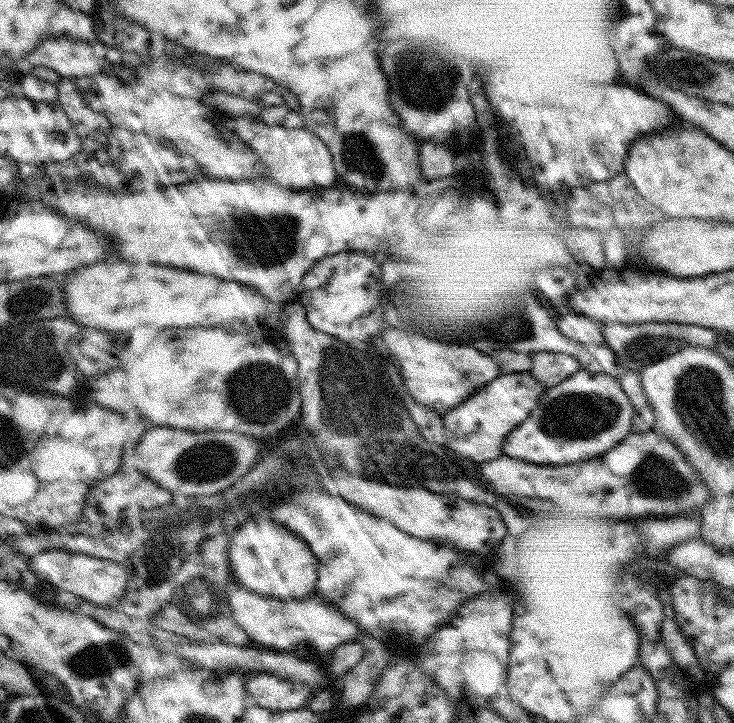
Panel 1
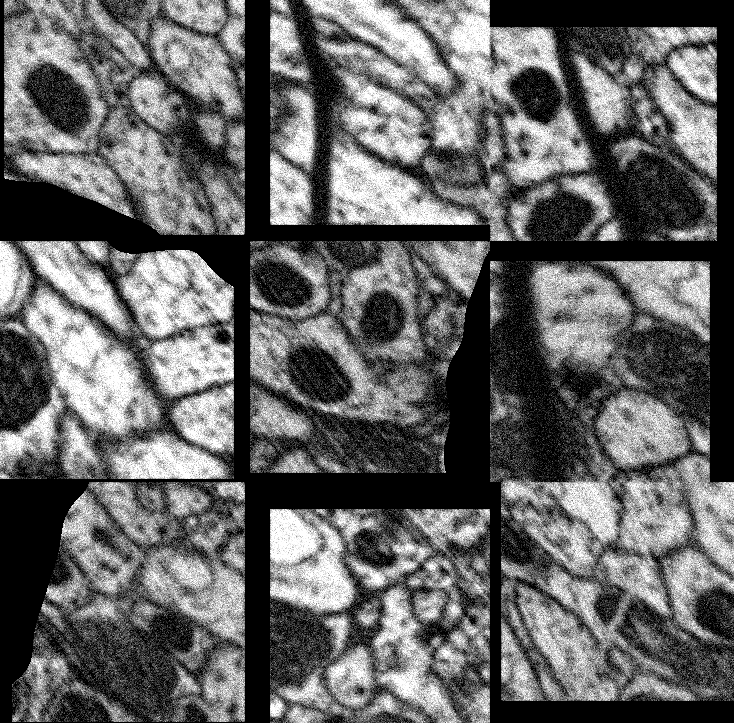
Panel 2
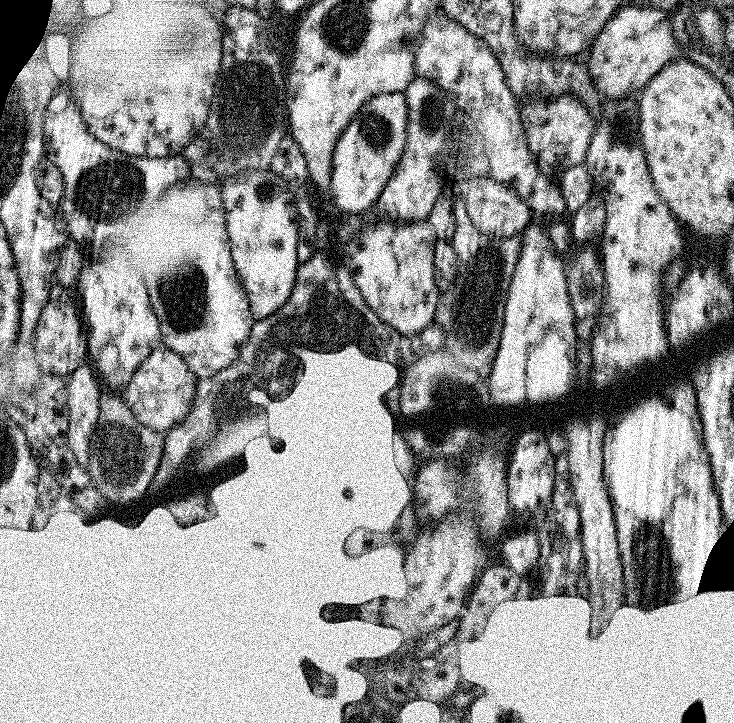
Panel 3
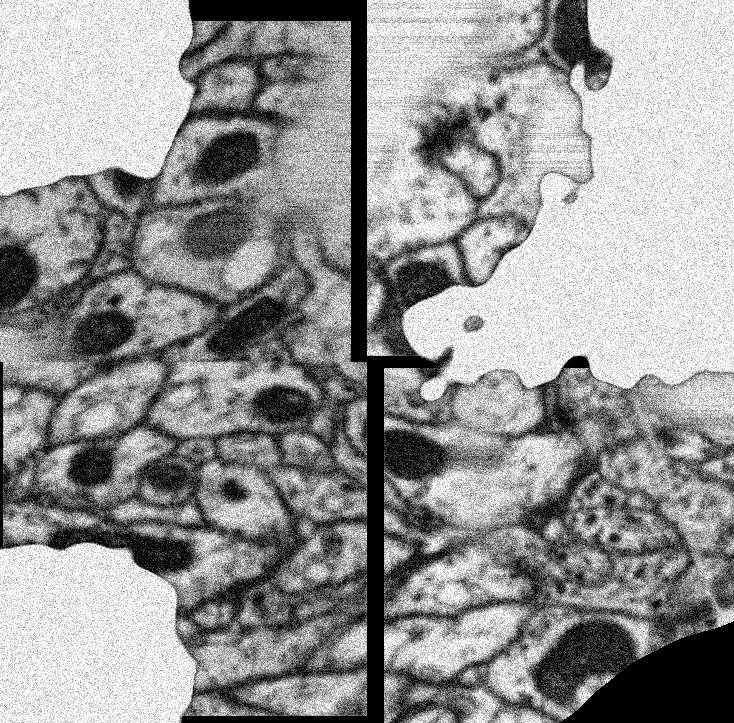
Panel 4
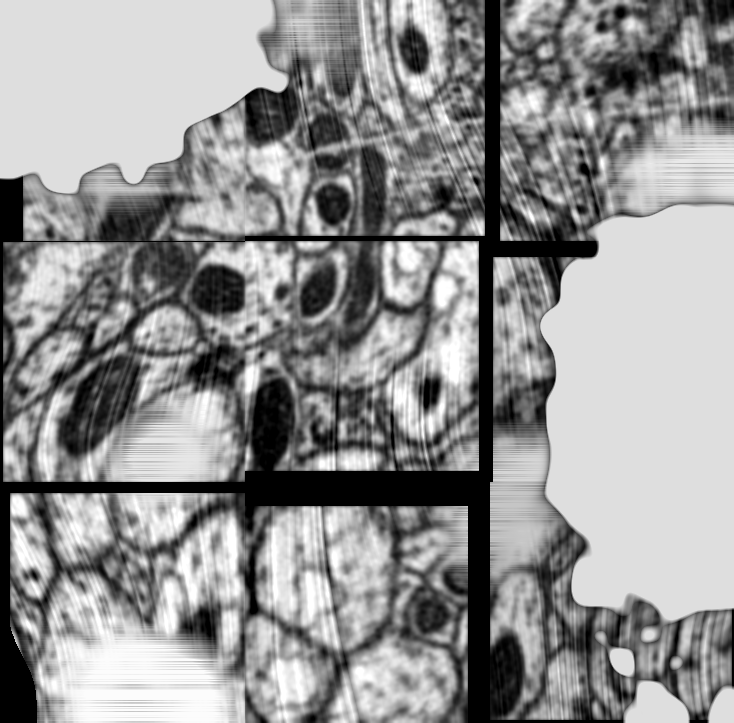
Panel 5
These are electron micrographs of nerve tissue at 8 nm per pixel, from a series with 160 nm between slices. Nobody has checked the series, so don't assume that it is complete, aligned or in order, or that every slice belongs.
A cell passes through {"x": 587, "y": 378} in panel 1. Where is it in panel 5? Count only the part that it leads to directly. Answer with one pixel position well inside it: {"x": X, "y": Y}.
{"x": 281, "y": 683}

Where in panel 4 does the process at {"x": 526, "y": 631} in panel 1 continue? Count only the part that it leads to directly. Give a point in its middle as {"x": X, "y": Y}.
{"x": 26, "y": 231}

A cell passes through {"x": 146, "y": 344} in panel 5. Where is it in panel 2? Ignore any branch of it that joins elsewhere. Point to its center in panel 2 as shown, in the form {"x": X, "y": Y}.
{"x": 193, "y": 0}

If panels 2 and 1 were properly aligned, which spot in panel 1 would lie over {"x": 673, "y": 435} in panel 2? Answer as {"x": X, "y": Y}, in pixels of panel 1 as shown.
{"x": 482, "y": 367}

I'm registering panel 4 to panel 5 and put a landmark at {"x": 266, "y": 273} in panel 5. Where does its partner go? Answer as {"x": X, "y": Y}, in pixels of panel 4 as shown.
{"x": 410, "y": 214}

